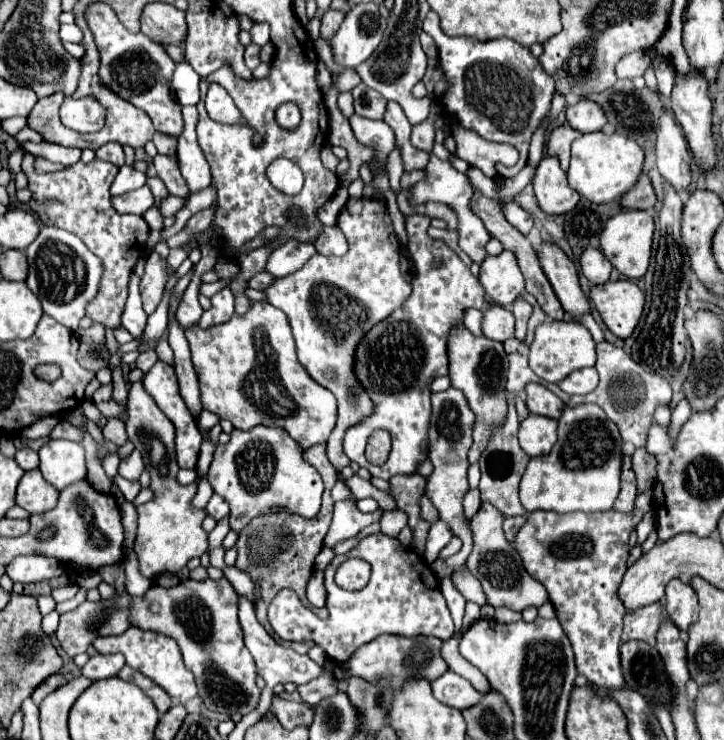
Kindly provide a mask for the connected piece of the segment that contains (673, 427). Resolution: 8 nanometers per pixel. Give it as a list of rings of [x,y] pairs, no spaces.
[[[683,399],[683,401],[673,409],[673,415],[671,415],[671,423],[669,423],[669,433],[671,433],[671,437],[677,437],[677,429],[681,429],[681,423],[685,423],[689,417],[691,417],[691,407],[689,407],[689,401]]]

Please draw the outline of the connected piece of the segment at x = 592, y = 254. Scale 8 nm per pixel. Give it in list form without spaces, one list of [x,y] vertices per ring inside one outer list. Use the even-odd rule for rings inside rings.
[[[585,249],[581,253],[581,271],[593,285],[603,285],[609,281],[611,275],[611,263],[599,249]]]

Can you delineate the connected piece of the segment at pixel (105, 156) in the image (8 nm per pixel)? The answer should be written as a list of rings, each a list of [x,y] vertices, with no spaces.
[[[109,143],[103,145],[101,149],[97,149],[97,159],[101,161],[109,161],[115,167],[123,167],[123,147],[119,143]]]

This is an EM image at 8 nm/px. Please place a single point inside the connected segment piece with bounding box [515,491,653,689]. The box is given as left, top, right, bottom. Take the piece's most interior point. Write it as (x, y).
(580, 558)

